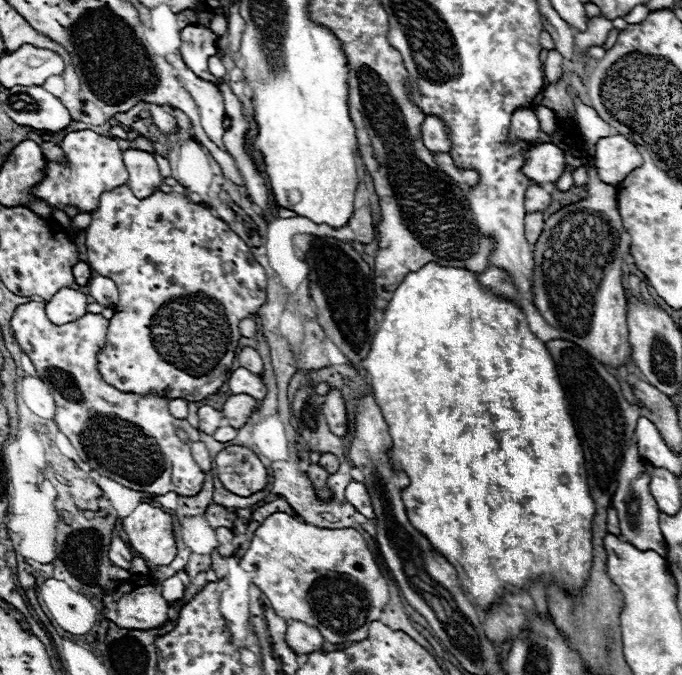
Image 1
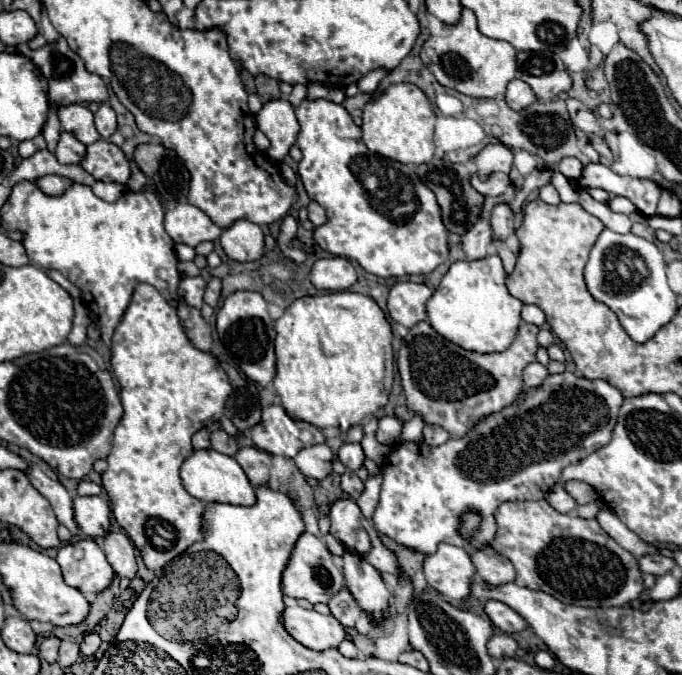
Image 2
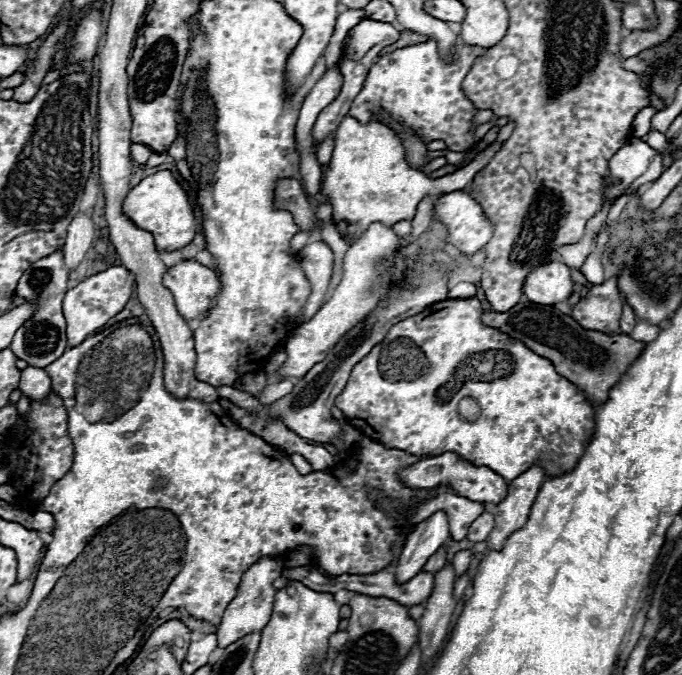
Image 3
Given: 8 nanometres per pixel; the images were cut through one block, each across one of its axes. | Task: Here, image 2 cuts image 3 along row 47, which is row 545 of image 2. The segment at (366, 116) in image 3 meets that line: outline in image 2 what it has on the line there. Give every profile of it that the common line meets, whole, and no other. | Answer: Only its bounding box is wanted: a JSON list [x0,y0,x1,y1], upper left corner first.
[374,372,622,554]

